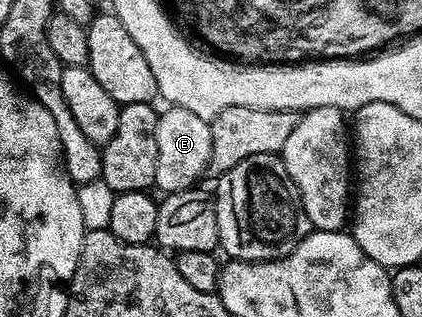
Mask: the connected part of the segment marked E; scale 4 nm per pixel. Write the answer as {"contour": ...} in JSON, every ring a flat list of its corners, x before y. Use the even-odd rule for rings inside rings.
{"contour":[[174,105,172,107,166,108,166,113,162,112,157,118,157,127,155,131,155,139,158,141,157,145,159,146,159,159,155,163,155,186,162,194,166,193,178,193,184,189,192,189,198,184,197,181,201,176,206,176,209,173,209,160,211,159,211,131,209,130,210,122,199,119,199,115,195,115,195,111,187,111,183,107]]}

